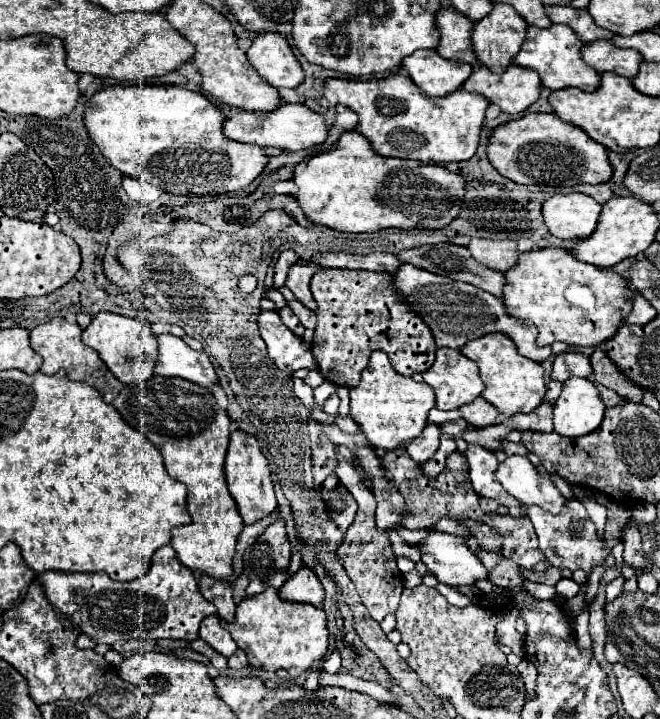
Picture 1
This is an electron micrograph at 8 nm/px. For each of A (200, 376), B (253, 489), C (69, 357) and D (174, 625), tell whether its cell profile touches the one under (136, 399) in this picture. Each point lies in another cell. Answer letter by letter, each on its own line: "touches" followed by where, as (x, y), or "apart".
A: touches (185, 379)
B: touches (227, 484)
C: touches (117, 394)
D: touches (179, 560)

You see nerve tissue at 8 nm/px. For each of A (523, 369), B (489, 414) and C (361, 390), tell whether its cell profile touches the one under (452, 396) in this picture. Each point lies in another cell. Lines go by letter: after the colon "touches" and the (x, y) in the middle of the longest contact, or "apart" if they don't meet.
A: touches (477, 369)
B: touches (469, 402)
C: touches (427, 385)

